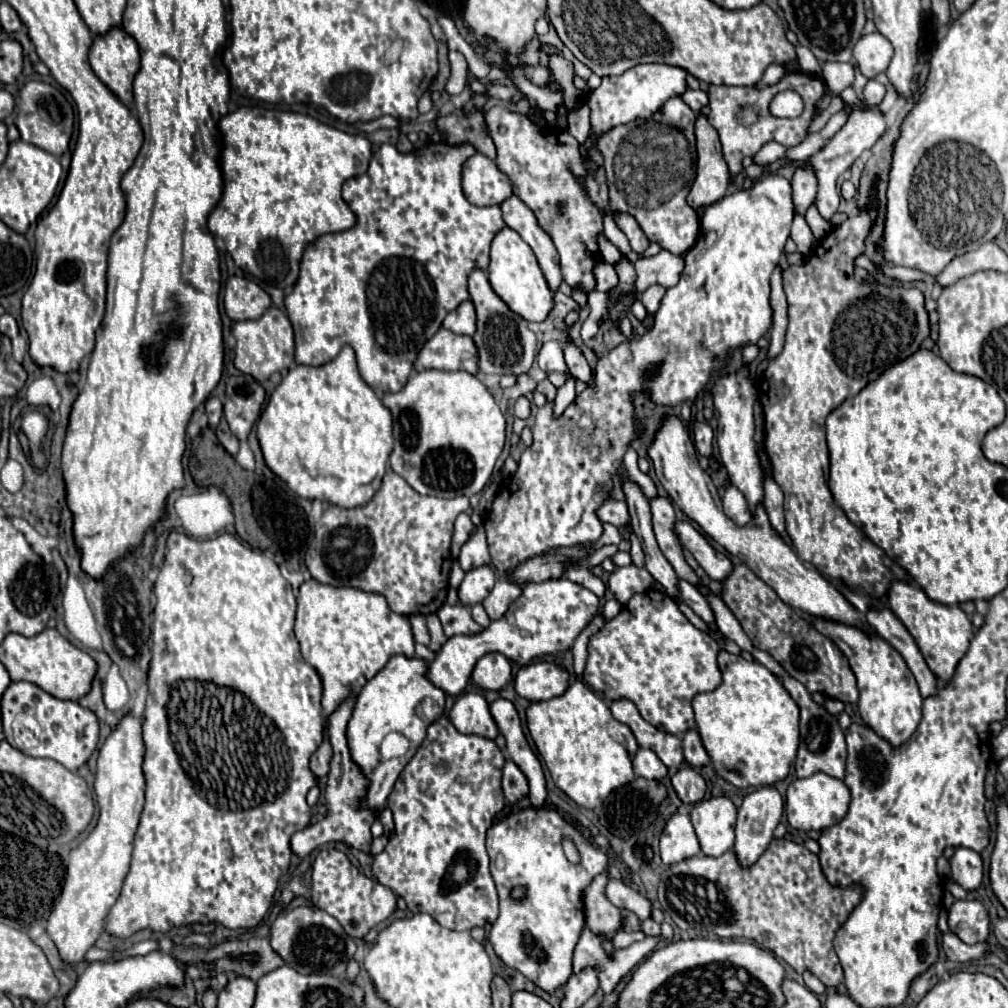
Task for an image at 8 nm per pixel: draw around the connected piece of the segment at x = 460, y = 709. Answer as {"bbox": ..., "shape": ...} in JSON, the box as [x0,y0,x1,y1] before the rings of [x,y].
{"bbox":[449,693,499,739],"shape":[[[461,693],[449,711],[449,719],[465,735],[481,735],[485,739],[497,739],[499,735],[489,705],[479,693]]]}

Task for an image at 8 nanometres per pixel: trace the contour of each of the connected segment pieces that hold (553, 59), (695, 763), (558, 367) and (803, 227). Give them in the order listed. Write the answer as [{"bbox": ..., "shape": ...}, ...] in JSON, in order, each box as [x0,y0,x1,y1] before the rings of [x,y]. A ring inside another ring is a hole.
[{"bbox":[549,55,577,97],"shape":[[[551,55],[549,57],[549,69],[553,73],[553,79],[563,87],[565,97],[575,97],[577,89],[573,87],[573,63],[567,61],[563,55]]]},{"bbox":[683,729,711,769],"shape":[[[689,729],[683,735],[683,753],[685,753],[685,759],[691,763],[691,767],[695,767],[695,769],[701,769],[703,765],[709,765],[709,761],[711,761],[701,743],[697,729]]]},{"bbox":[537,341,569,377],"shape":[[[549,341],[541,347],[539,355],[537,355],[537,361],[539,361],[539,367],[547,373],[563,373],[569,377],[569,367],[565,363],[565,357],[563,357],[563,347],[557,343],[557,341]]]},{"bbox":[791,215,815,255],"shape":[[[797,215],[795,221],[793,221],[793,229],[791,229],[791,239],[797,243],[797,251],[801,255],[811,255],[813,253],[813,247],[815,247],[815,237],[805,221],[803,215]]]}]

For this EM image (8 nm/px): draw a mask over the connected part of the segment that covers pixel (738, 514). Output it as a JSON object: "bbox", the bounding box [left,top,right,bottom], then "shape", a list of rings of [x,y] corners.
{"bbox":[723,485,751,527],"shape":[[[729,485],[727,491],[725,491],[725,495],[723,495],[723,511],[739,527],[743,527],[743,525],[747,525],[751,521],[749,505],[745,503],[743,493],[735,485]]]}

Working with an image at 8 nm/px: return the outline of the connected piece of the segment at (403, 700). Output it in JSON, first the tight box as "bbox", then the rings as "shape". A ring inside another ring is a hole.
{"bbox":[347,655,447,811],"shape":[[[395,655],[357,695],[357,703],[355,703],[353,715],[349,719],[349,725],[347,725],[347,741],[349,741],[349,749],[351,749],[351,759],[371,779],[371,787],[369,787],[367,799],[363,801],[363,807],[369,807],[375,811],[383,809],[387,795],[391,793],[393,783],[397,781],[397,775],[403,771],[405,763],[409,763],[409,759],[415,755],[417,747],[423,743],[425,731],[427,731],[429,723],[433,723],[433,719],[427,719],[421,713],[421,703],[425,699],[431,699],[431,703],[439,709],[439,715],[445,709],[445,697],[447,695],[429,681],[427,671],[429,671],[427,659]],[[393,731],[403,733],[409,739],[411,747],[399,759],[381,761],[379,745],[385,739],[385,735],[393,733]]]}

